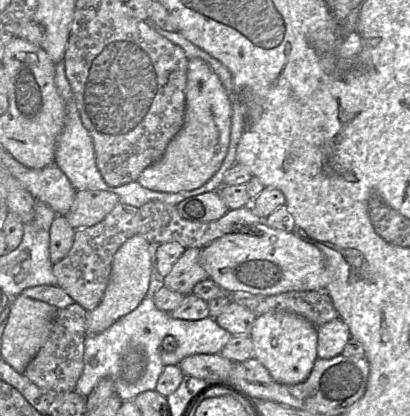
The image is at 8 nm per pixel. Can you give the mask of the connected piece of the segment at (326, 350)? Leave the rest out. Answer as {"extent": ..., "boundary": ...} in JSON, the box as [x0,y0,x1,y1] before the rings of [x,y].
{"extent":[317,317,351,359],"boundary":[[[337,317],[318,329],[317,355],[330,359],[342,353],[351,334],[348,325]]]}

